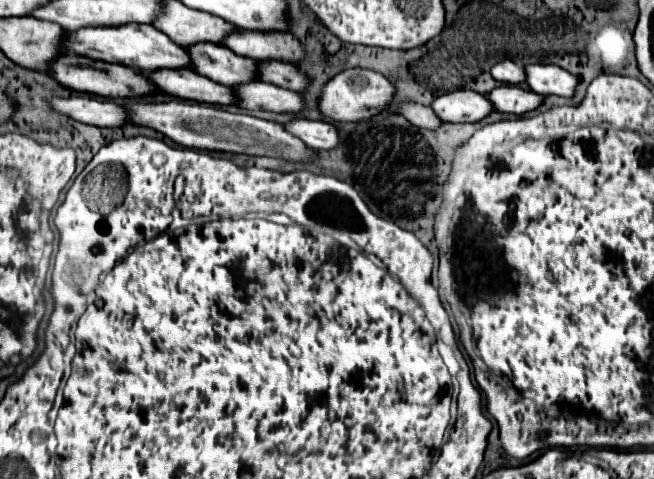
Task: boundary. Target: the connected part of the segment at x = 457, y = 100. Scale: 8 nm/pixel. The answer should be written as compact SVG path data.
M454 91L432 101L432 109L444 123L476 123L494 111L492 103L474 91Z

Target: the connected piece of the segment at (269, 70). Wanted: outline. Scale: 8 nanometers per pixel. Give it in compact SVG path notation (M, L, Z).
M256 61L258 63L258 79L284 87L284 89L292 89L292 91L302 91L306 87L306 77L300 69L296 69L290 63L284 61Z

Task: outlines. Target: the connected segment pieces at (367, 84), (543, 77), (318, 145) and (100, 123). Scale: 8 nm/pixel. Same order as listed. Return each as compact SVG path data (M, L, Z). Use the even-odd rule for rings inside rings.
M348 69L340 75L334 75L328 83L324 83L318 99L318 111L332 121L362 121L386 109L392 103L392 97L394 87L380 73L368 69Z
M532 63L524 67L528 87L538 95L562 95L572 97L578 79L558 65Z
M292 117L288 123L284 123L284 129L302 139L312 149L332 149L338 145L338 131L326 121Z
M72 93L70 97L52 97L50 107L80 123L96 127L120 127L126 117L124 109L118 103L102 101L84 93Z

